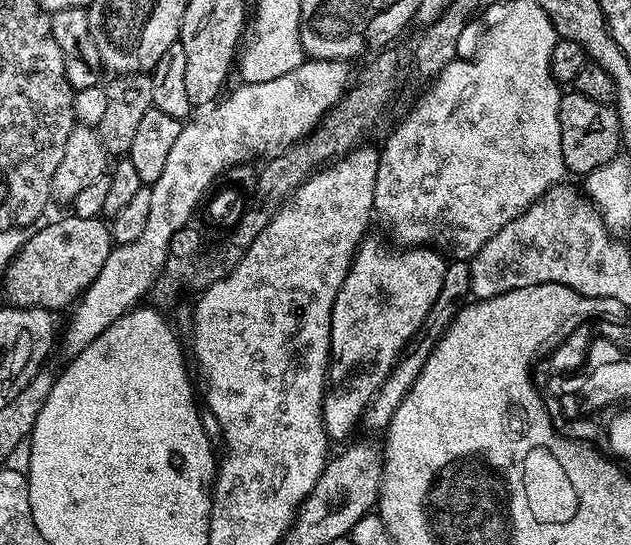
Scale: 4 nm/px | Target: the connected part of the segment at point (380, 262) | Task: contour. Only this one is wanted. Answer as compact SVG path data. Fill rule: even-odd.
M364 238L360 242L358 250L355 252L353 262L349 266L349 272L345 278L345 282L341 282L341 290L337 294L337 298L333 302L333 314L331 315L331 360L327 363L327 389L323 391L323 425L327 431L328 437L332 441L346 441L354 428L360 423L365 406L379 393L381 382L385 382L385 378L393 370L399 357L404 355L407 343L413 338L413 334L417 334L417 330L421 326L421 322L425 322L425 314L429 314L429 310L433 306L433 302L437 302L437 294L441 290L441 282L445 279L445 266L447 260L434 247L431 246L394 246L390 248L387 244L382 244L379 240L371 240L372 238Z

